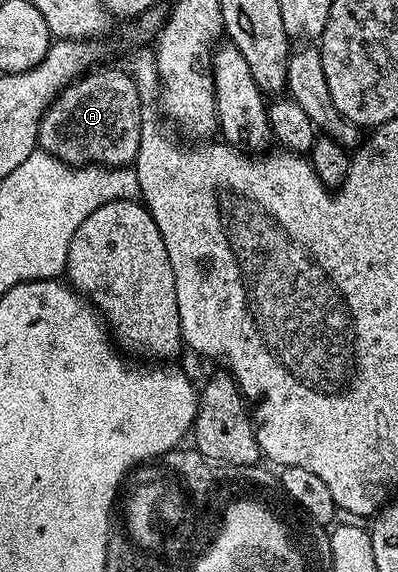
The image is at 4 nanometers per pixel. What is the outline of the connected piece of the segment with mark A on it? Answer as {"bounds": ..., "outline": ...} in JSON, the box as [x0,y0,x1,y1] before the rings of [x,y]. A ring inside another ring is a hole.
{"bounds":[38,67,143,166],"outline":[[[95,67],[84,76],[73,80],[62,93],[48,106],[42,115],[38,131],[38,148],[52,154],[65,164],[85,166],[130,166],[133,165],[136,154],[140,150],[140,130],[142,129],[143,102],[138,93],[136,82],[129,71],[118,68]]]}

